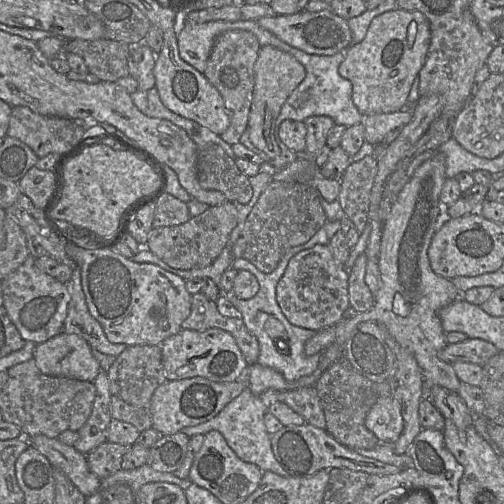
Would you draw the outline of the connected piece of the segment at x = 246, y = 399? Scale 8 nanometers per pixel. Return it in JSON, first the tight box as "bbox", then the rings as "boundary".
{"bbox":[181,387,287,476],"boundary":[[[247,387],[210,421],[183,428],[181,431],[189,438],[194,435],[205,435],[212,430],[218,431],[228,446],[242,461],[255,464],[262,472],[270,471],[280,476],[287,476],[286,471],[273,454],[270,434],[267,432],[264,424],[265,412],[266,407],[262,403],[261,398],[255,396]]]}

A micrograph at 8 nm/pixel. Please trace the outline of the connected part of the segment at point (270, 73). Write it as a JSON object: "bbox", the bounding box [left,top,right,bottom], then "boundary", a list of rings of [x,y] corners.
{"bbox":[248,46,305,159],"boundary":[[[261,46],[254,65],[254,90],[250,108],[248,131],[252,144],[274,159],[272,136],[274,136],[275,121],[282,105],[291,93],[305,78],[303,65],[291,54],[273,46]]]}

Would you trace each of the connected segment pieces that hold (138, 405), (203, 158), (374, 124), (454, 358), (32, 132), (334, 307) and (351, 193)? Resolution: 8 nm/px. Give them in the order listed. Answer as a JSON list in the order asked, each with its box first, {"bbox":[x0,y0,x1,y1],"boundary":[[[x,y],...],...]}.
[{"bbox":[106,345,167,433],"boundary":[[[159,345],[127,346],[115,357],[106,372],[112,419],[133,425],[140,433],[152,428],[151,398],[155,390],[167,381]]]},{"bbox":[197,143,252,204],"boundary":[[[206,143],[197,147],[197,177],[203,189],[219,191],[228,201],[248,204],[252,198],[252,187],[249,183],[249,177],[241,173],[234,160],[228,157],[217,144]]]},{"bbox":[364,111,412,145],"boundary":[[[397,111],[384,114],[373,114],[365,117],[364,125],[365,141],[372,145],[383,143],[385,136],[396,128],[402,128],[412,120],[411,111]]]},{"bbox":[438,338,498,366],"boundary":[[[467,338],[459,343],[447,343],[438,353],[438,357],[450,364],[468,362],[483,366],[497,353],[498,349],[490,342],[478,338]]]},{"bbox":[6,106,85,157],"boundary":[[[24,106],[12,107],[6,135],[29,146],[39,157],[65,153],[85,137],[84,122],[42,116]]]},{"bbox":[276,243,348,331],"boundary":[[[329,243],[316,244],[290,259],[277,283],[276,300],[291,324],[312,331],[335,326],[348,314],[348,271],[335,260]]]},{"bbox":[338,156,377,233],"boundary":[[[365,156],[351,162],[340,178],[338,201],[346,217],[359,233],[368,222],[370,193],[377,173],[377,160]]]}]

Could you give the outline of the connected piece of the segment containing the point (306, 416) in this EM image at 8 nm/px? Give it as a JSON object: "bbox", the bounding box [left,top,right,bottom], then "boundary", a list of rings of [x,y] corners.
{"bbox":[278,386,326,430],"boundary":[[[314,386],[279,392],[278,401],[288,405],[305,423],[326,430],[325,416]]]}

